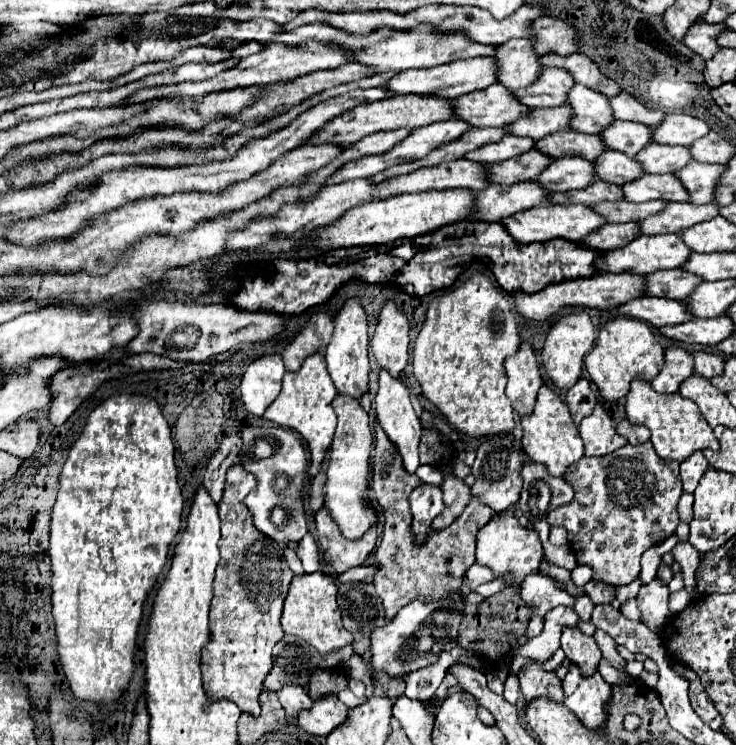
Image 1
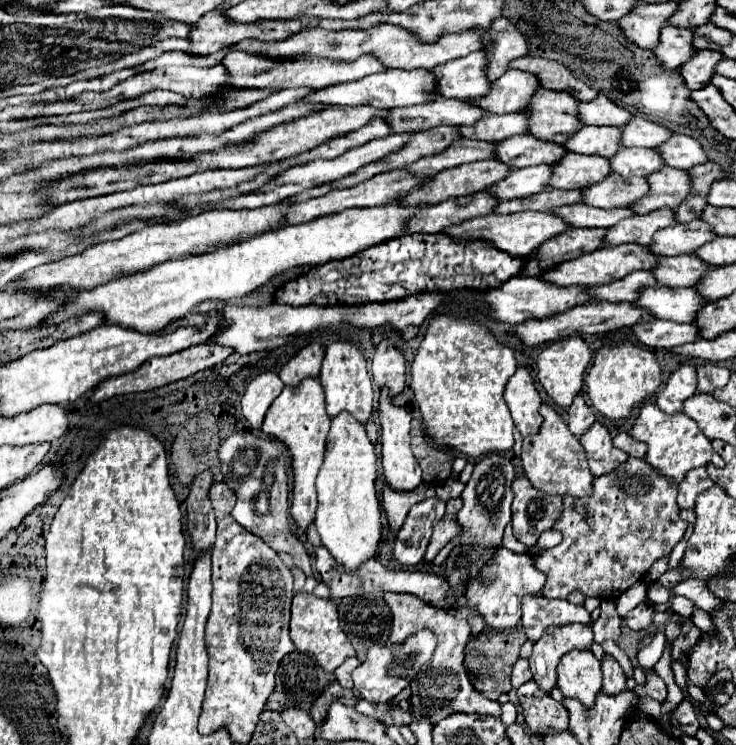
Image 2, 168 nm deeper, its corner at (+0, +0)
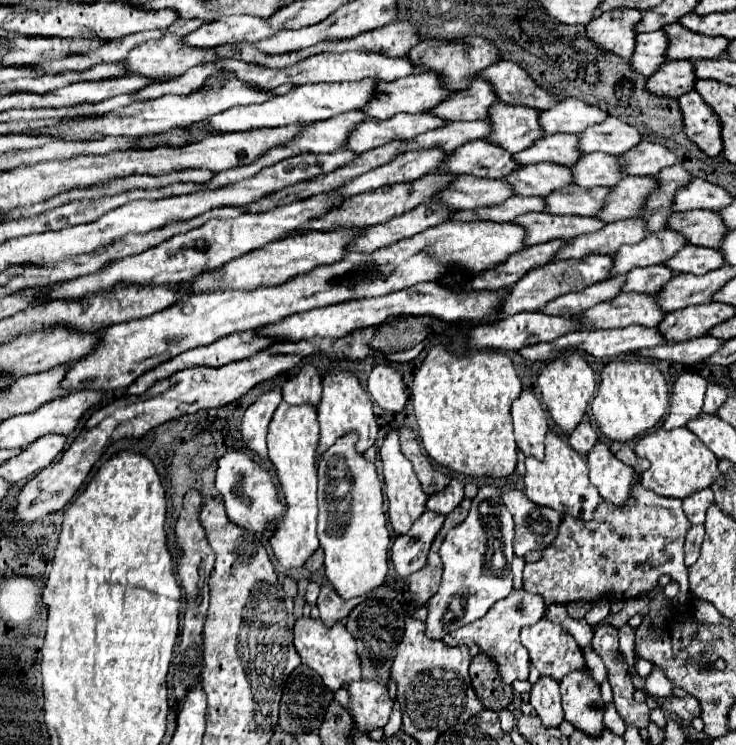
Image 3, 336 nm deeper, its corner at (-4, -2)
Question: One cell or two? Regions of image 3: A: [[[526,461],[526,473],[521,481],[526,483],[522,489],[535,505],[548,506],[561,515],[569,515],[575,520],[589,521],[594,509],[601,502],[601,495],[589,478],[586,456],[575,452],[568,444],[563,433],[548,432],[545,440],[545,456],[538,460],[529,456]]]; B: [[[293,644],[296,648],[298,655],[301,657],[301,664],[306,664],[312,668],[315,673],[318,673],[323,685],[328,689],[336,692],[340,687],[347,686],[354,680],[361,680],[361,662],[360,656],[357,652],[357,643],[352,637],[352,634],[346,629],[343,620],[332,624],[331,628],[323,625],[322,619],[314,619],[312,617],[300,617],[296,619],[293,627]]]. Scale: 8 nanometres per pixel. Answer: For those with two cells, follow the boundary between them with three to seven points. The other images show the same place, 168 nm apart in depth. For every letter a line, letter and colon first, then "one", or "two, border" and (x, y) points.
A: one
B: one

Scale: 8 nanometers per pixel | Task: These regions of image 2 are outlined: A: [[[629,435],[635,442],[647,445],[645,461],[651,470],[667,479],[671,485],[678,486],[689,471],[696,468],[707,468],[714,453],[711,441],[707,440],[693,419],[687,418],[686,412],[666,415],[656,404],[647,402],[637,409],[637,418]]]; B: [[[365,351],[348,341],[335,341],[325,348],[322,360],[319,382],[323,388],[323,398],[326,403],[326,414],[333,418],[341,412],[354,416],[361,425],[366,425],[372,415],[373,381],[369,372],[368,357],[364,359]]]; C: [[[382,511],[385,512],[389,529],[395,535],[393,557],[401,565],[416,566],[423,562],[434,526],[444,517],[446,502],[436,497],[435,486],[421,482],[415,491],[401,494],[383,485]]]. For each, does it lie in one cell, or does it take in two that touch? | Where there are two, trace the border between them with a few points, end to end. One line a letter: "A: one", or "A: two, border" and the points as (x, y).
A: one
B: one
C: two, border (434, 497), (426, 497), (416, 503), (408, 511), (395, 534)

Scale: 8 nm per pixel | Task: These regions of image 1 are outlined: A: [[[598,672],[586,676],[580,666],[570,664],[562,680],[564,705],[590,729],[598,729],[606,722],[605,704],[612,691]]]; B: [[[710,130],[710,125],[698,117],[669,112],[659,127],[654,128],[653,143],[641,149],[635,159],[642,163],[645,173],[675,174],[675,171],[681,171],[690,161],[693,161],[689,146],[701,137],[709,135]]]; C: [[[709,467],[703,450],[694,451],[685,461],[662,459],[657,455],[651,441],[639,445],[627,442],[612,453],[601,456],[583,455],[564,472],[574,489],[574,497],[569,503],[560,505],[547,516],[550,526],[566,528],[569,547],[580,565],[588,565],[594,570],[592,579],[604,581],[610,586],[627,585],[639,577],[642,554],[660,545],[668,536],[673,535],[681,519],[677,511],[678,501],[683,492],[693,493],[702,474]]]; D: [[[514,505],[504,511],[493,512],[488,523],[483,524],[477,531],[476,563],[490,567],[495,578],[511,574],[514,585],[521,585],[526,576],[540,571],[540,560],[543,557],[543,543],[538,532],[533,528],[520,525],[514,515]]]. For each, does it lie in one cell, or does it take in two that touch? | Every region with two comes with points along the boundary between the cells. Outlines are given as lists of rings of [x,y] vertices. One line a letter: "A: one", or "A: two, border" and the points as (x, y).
A: one
B: two, border (653, 142), (679, 144), (688, 147)
C: two, border (680, 462), (679, 477), (683, 491)
D: one

